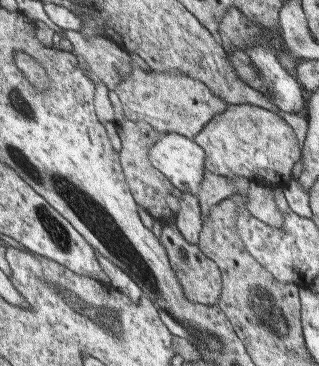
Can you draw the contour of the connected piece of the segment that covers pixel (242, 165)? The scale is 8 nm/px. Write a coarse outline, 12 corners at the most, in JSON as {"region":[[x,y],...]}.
{"region":[[228,107],[196,137],[208,170],[284,188],[298,134],[264,109]]}

